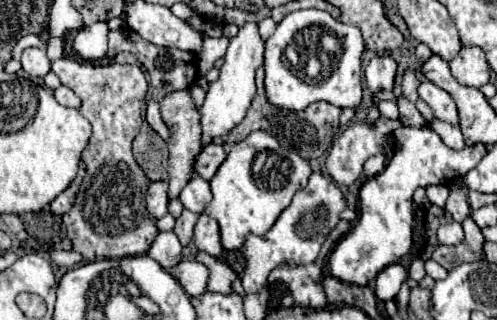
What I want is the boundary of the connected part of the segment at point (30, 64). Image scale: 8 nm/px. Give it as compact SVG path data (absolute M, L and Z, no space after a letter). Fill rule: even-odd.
M24 49L22 53L22 69L30 77L44 77L50 71L50 61L44 49Z

